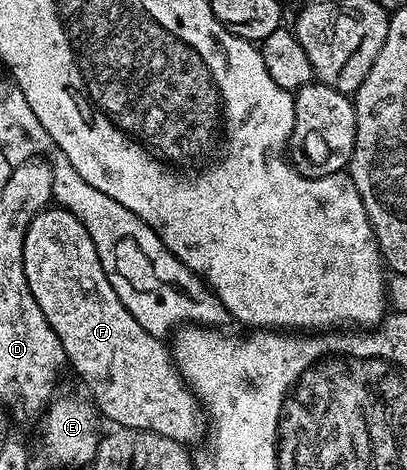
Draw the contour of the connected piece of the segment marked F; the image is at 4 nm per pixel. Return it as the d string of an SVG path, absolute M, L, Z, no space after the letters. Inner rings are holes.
M47 205L32 217L32 221L28 225L28 233L24 237L24 277L32 297L36 297L36 305L40 305L40 313L44 313L48 325L52 325L52 329L56 333L56 337L60 337L60 345L64 345L69 370L71 372L74 370L86 382L87 389L85 388L85 390L103 420L111 419L114 422L113 426L118 429L127 427L137 431L151 431L157 435L174 439L183 445L191 445L190 443L196 442L201 435L203 438L207 434L208 416L202 404L198 402L197 395L190 390L185 379L182 378L182 374L175 367L171 348L167 344L165 347L162 344L165 342L159 336L148 333L148 329L144 329L144 325L140 325L140 321L136 321L136 317L132 317L132 313L128 313L128 309L124 309L120 297L116 297L116 289L112 289L112 285L104 273L104 265L100 265L100 253L96 253L96 245L88 233L88 229L84 229L84 225L72 212L57 205Z

